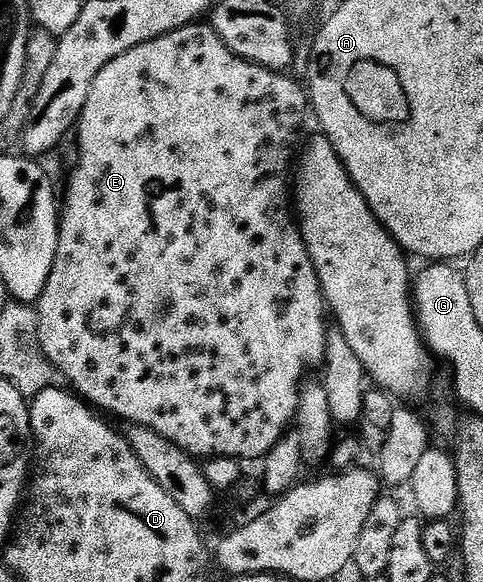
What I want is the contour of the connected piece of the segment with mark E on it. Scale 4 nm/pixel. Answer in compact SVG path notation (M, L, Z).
M195 22L195 23L193 23L193 24L189 24L189 25L188 25L188 26L184 26L184 27L183 27L183 28L181 28L181 29L180 29L180 30L176 30L176 31L175 31L175 32L169 32L169 33L168 33L168 34L164 34L164 35L163 35L163 36L161 36L161 37L160 37L160 38L156 38L156 39L155 39L155 40L153 40L153 41L152 41L152 42L144 42L144 43L143 43L143 44L141 44L141 45L140 45L140 46L136 46L136 47L135 47L135 48L133 48L133 49L132 49L132 50L128 50L128 51L127 51L127 52L125 52L125 53L124 53L124 54L120 54L120 58L116 58L116 59L115 59L115 60L113 60L113 61L112 61L112 62L108 62L108 66L104 66L104 70L100 70L100 74L96 74L96 82L92 82L92 90L88 90L88 102L87 102L87 103L86 103L86 105L85 105L85 106L84 106L84 110L83 110L83 111L82 111L82 114L81 114L81 116L79 116L79 117L78 117L78 119L77 119L77 121L76 121L76 137L77 137L77 136L78 136L78 165L76 165L76 166L75 166L75 168L74 168L74 173L72 173L72 174L71 174L71 176L70 176L70 185L68 185L68 186L67 186L67 188L66 188L66 200L65 200L65 196L64 196L64 203L63 203L63 204L62 204L62 205L61 205L61 208L60 208L60 219L59 219L59 221L58 221L58 245L57 245L57 246L56 246L56 258L55 258L55 259L54 259L54 261L53 261L53 262L52 262L52 274L48 274L48 282L47 282L47 283L46 283L46 285L45 285L45 286L44 286L44 290L43 290L43 291L42 291L42 297L41 297L41 298L40 298L40 299L39 299L39 300L38 300L38 301L37 301L37 302L36 302L36 309L37 309L37 312L38 312L38 343L39 343L39 344L40 344L40 345L41 345L41 349L42 349L42 353L43 353L43 355L45 355L45 356L46 356L46 358L47 358L47 359L48 359L48 360L49 360L49 362L50 362L50 364L51 364L51 366L52 366L52 367L53 367L53 368L54 368L54 369L57 369L57 370L58 370L58 372L59 372L59 373L60 373L60 376L61 376L61 379L62 379L62 380L63 380L63 381L65 381L65 383L66 383L66 384L67 384L67 385L69 385L69 387L70 387L70 388L71 388L71 389L73 389L73 391L74 391L74 392L75 392L75 393L77 393L77 395L78 395L78 396L79 396L79 397L81 397L81 399L82 399L82 400L83 400L83 401L85 401L85 403L87 403L87 404L89 404L89 405L91 405L91 406L93 406L93 407L94 407L94 408L95 408L95 409L98 409L98 410L101 410L101 411L102 411L102 412L103 412L103 413L106 413L106 412L111 412L111 414L112 414L112 415L114 415L114 416L119 416L119 418L120 418L120 419L122 419L122 420L126 420L126 421L125 421L125 423L126 423L126 424L127 424L127 425L132 425L132 424L139 424L139 425L140 425L140 426L144 426L144 427L145 427L145 428L147 428L147 429L148 429L148 430L156 430L156 434L160 434L160 435L161 435L161 436L163 436L163 437L164 437L164 438L168 438L168 442L176 442L176 446L180 446L180 450L184 450L184 451L185 451L185 452L187 452L187 454L189 454L189 455L190 455L190 456L193 456L193 457L195 457L195 458L213 458L213 457L216 457L216 456L223 456L223 457L224 457L224 458L232 458L232 459L233 459L233 460L236 460L236 461L239 461L239 462L247 462L247 461L246 461L246 460L258 460L258 461L261 461L261 460L262 460L262 459L263 459L263 458L264 458L264 457L265 457L265 456L266 456L266 455L268 455L268 454L269 454L269 453L270 453L270 451L271 451L271 450L272 450L272 446L276 446L276 442L280 442L280 441L281 441L281 440L282 440L282 438L283 438L283 436L285 436L285 435L286 435L286 433L287 433L287 432L289 432L289 431L291 431L291 428L292 428L292 425L293 425L293 424L294 424L294 423L295 423L295 420L296 420L296 417L297 417L297 414L298 414L298 403L299 403L299 402L300 402L300 398L301 398L301 397L302 397L302 385L303 385L303 381L305 381L305 380L306 380L306 379L307 379L307 376L306 376L306 371L308 371L308 370L309 370L309 368L314 368L314 367L316 367L316 366L317 366L317 364L318 364L318 367L319 367L319 365L321 365L321 364L322 364L322 363L323 363L323 361L325 361L325 359L326 359L326 334L327 334L327 331L328 331L328 323L327 323L327 324L326 324L326 316L327 316L327 320L328 320L328 309L327 309L327 306L326 306L326 301L325 301L325 299L324 299L324 297L323 297L323 295L322 295L322 284L321 284L321 283L320 283L320 281L318 281L318 275L317 275L317 274L316 274L316 270L315 270L315 269L314 269L314 267L313 267L313 266L312 266L312 258L311 258L311 257L310 257L310 255L309 255L309 254L308 254L308 250L307 250L307 249L306 249L306 247L305 247L305 246L304 246L304 238L303 238L303 237L302 237L302 229L301 229L301 227L300 227L300 224L299 224L299 221L298 221L298 220L297 220L297 219L296 219L296 216L295 216L295 213L294 213L294 212L293 212L293 211L292 211L292 169L293 169L293 168L294 168L294 167L295 167L295 164L296 164L296 153L297 153L297 152L298 152L298 151L299 151L299 148L298 148L298 139L300 139L300 138L301 138L301 136L302 136L302 127L304 127L304 126L305 126L305 124L306 124L306 112L307 112L307 116L308 116L308 92L307 92L307 89L306 89L306 88L305 88L305 87L303 87L303 85L302 85L302 88L301 88L301 86L300 86L300 85L298 85L298 84L297 84L297 82L296 82L296 81L294 81L294 80L293 80L293 78L292 78L292 77L290 77L290 74L283 74L283 73L281 73L281 72L273 72L273 71L272 71L272 70L268 70L268 69L267 69L267 68L265 68L265 67L264 67L264 66L260 66L260 65L259 65L259 64L253 64L253 63L252 63L252 62L248 62L248 61L247 61L247 60L245 60L245 59L244 59L244 58L240 58L240 57L239 57L239 56L238 56L238 55L237 55L237 54L235 54L235 53L234 53L234 52L233 52L233 51L232 51L232 50L228 50L228 46L227 46L227 45L226 45L226 43L225 43L225 42L223 42L223 41L222 41L222 39L221 39L221 38L220 38L220 37L218 37L218 36L217 36L217 34L216 34L216 33L215 33L215 32L214 32L214 30L213 30L213 27L211 27L211 25L210 25L210 24L209 24L209 23L206 23L206 22Z

